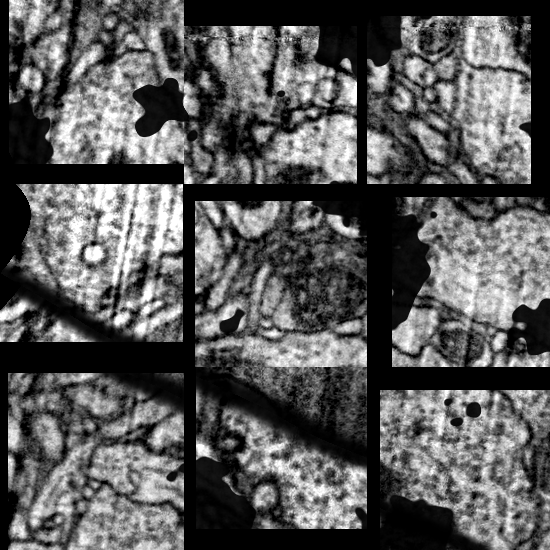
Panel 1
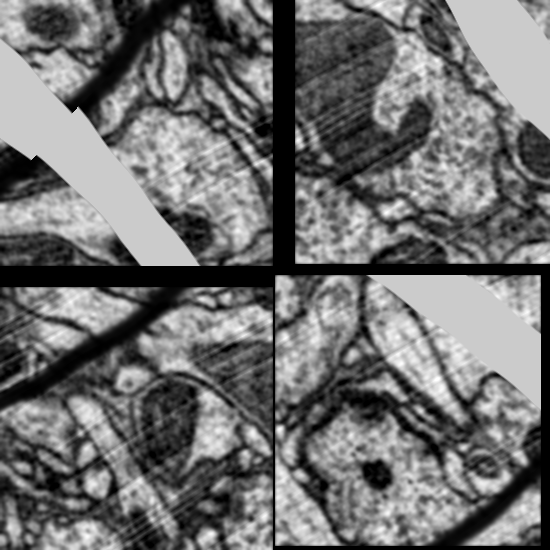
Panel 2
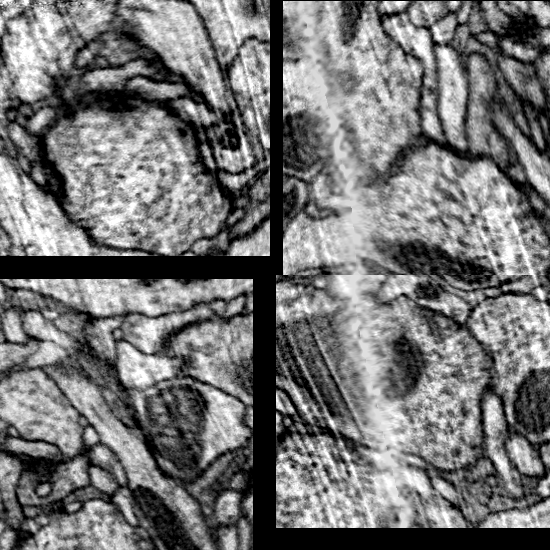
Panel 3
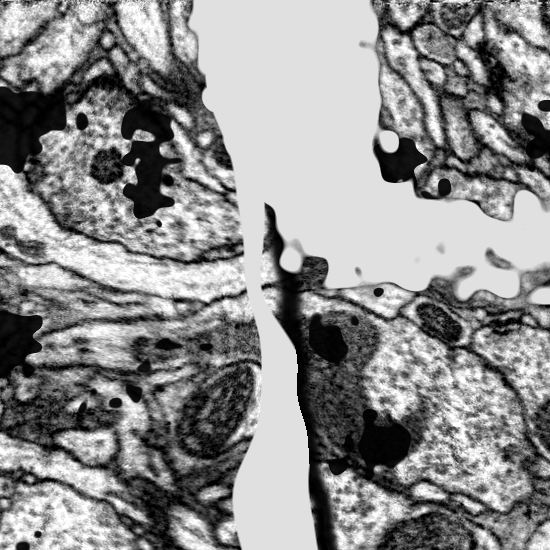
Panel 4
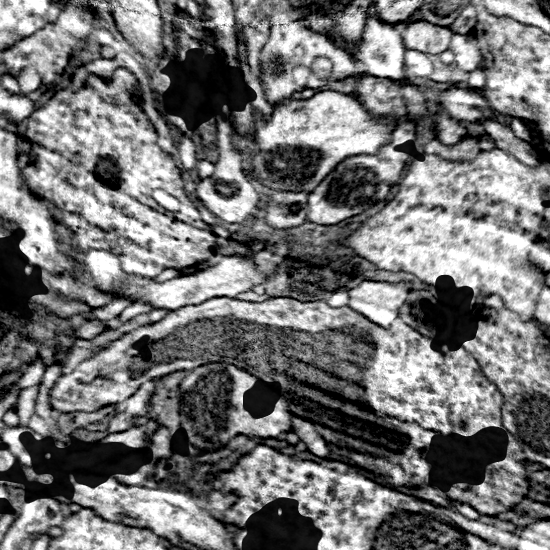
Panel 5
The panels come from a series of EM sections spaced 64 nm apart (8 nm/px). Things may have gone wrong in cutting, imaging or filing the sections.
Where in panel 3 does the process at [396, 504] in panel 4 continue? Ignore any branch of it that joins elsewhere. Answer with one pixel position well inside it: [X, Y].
[334, 503]

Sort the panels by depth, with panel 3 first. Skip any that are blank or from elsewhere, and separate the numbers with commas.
3, 2, 4, 5, 1

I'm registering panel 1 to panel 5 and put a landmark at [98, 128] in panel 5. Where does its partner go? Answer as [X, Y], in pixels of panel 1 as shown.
[105, 120]

